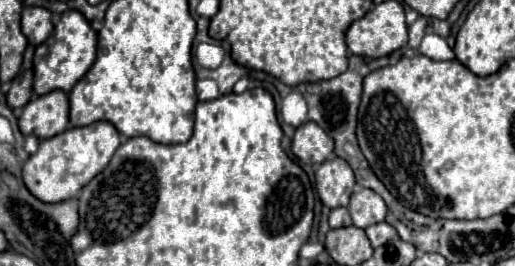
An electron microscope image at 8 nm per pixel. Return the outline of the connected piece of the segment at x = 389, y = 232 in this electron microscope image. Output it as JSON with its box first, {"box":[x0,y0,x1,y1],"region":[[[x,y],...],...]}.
{"box":[366,222,398,248],"region":[[[378,222],[374,226],[368,226],[366,234],[368,234],[368,238],[370,238],[370,242],[372,242],[374,248],[384,246],[388,240],[392,240],[392,238],[398,236],[398,232],[394,230],[394,226],[390,226],[388,222]]]}

